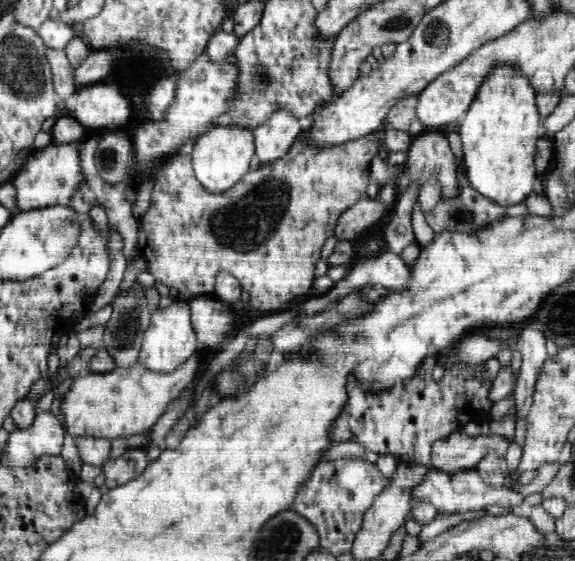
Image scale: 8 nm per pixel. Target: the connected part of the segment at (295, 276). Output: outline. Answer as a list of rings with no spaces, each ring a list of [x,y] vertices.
[[[377,130],[340,144],[322,146],[313,146],[300,132],[283,157],[254,167],[221,193],[212,193],[197,181],[190,154],[184,151],[180,156],[171,157],[157,174],[149,209],[138,220],[137,251],[145,259],[156,283],[163,284],[166,290],[177,289],[180,300],[214,296],[214,278],[219,271],[228,271],[250,292],[250,307],[254,313],[277,310],[297,295],[308,295],[315,263],[321,259],[321,247],[326,239],[334,236],[337,219],[343,211],[367,197],[371,159],[378,151]]]

